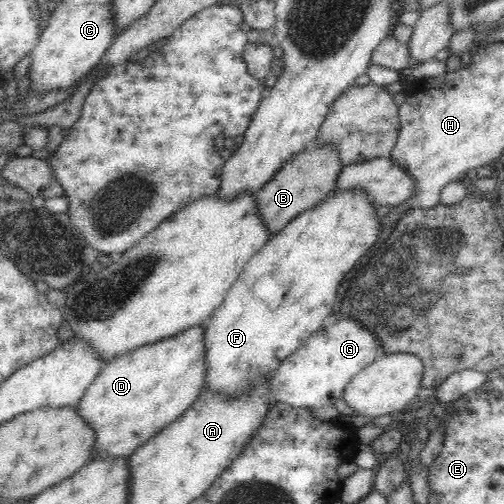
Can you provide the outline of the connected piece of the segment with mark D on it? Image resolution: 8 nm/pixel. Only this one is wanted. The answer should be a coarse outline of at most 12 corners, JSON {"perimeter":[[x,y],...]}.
{"perimeter":[[204,326],[105,363],[76,406],[128,458],[196,402]]}

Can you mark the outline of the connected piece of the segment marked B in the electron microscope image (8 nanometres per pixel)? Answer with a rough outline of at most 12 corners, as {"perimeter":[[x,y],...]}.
{"perimeter":[[314,141],[254,194],[270,236],[319,205],[340,157]]}

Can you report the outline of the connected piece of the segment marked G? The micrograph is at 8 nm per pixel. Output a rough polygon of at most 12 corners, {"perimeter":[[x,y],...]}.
{"perimeter":[[334,312],[275,370],[274,404],[334,405],[380,355]]}

